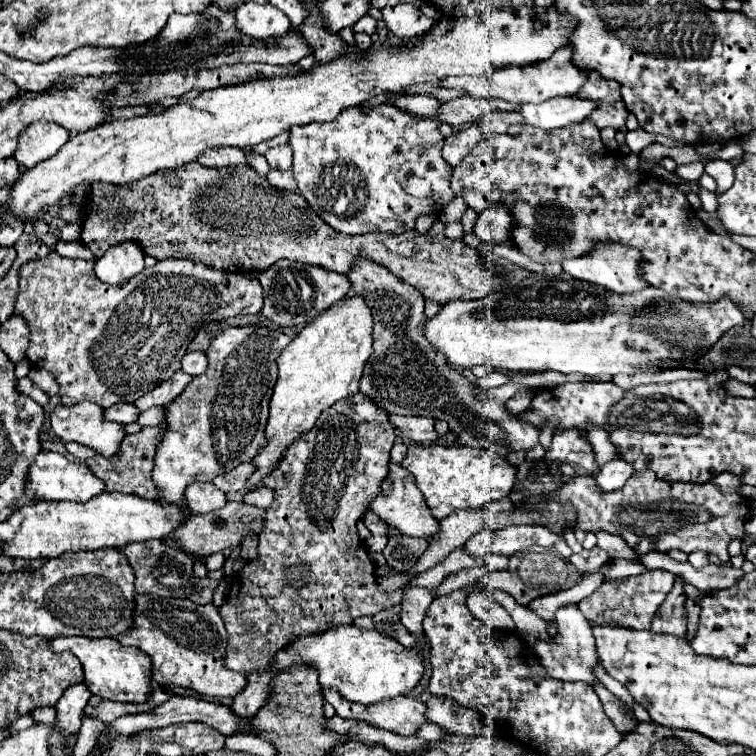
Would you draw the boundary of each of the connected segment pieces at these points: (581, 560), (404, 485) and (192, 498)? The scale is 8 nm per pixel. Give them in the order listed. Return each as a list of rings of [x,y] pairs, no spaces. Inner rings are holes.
[[[598,545],[592,549],[582,549],[580,553],[570,555],[570,561],[576,565],[576,569],[580,573],[592,573],[592,571],[600,569],[608,559],[610,559],[608,553],[602,551]]]
[[[388,465],[388,469],[390,469],[390,475],[392,475],[394,489],[392,489],[392,493],[388,493],[388,495],[380,493],[374,499],[374,503],[370,505],[372,511],[380,519],[384,519],[386,523],[390,523],[392,527],[396,527],[400,533],[406,533],[406,535],[412,535],[412,537],[424,537],[424,539],[438,537],[440,535],[440,523],[432,517],[430,509],[424,503],[422,493],[414,487],[414,479],[410,479],[410,475],[406,475],[400,465]]]
[[[192,483],[186,489],[186,501],[194,515],[202,515],[202,513],[222,509],[228,499],[212,483]]]

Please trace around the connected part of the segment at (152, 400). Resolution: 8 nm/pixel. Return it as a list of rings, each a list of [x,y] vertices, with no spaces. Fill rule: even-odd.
[[[178,371],[174,377],[170,377],[166,383],[162,383],[162,387],[156,387],[154,391],[148,391],[146,395],[142,395],[142,399],[138,399],[134,405],[138,411],[146,411],[152,405],[160,405],[166,407],[168,403],[172,403],[182,391],[184,387],[192,381],[192,375]]]

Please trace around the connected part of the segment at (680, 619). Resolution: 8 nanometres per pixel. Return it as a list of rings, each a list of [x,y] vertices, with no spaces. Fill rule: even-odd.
[[[676,575],[674,589],[658,609],[654,623],[650,627],[656,633],[670,633],[684,637],[686,635],[686,593],[684,593],[684,579]]]

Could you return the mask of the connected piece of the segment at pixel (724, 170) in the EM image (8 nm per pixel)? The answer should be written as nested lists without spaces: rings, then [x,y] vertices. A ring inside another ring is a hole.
[[[708,161],[708,163],[704,163],[704,171],[716,179],[716,183],[718,183],[716,193],[724,191],[726,187],[730,187],[734,183],[734,165],[728,161]]]

